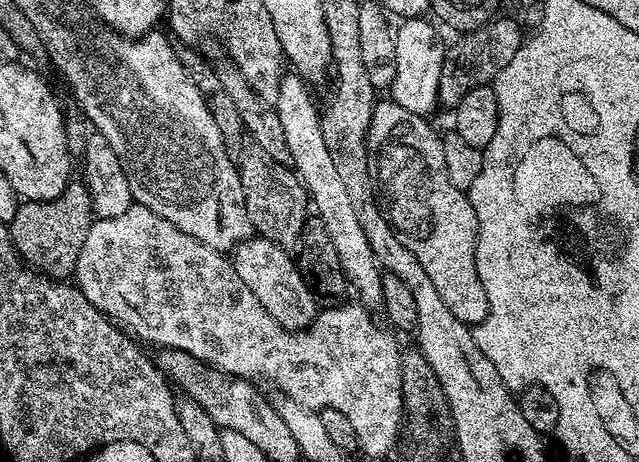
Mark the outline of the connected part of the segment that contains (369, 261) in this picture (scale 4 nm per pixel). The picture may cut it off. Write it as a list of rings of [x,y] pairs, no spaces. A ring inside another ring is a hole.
[[[284,74],[280,78],[280,89],[275,102],[275,110],[282,122],[282,130],[286,134],[286,146],[292,159],[291,167],[304,185],[308,199],[315,215],[319,216],[322,226],[330,233],[330,242],[334,242],[334,250],[338,254],[338,262],[344,271],[351,291],[357,292],[359,303],[369,309],[376,310],[383,305],[382,269],[376,260],[374,250],[370,250],[370,242],[366,242],[366,234],[362,234],[362,226],[358,226],[358,217],[354,215],[354,206],[338,175],[338,169],[330,158],[330,150],[326,150],[326,138],[322,138],[320,125],[321,109],[312,101],[309,85],[295,74]]]

